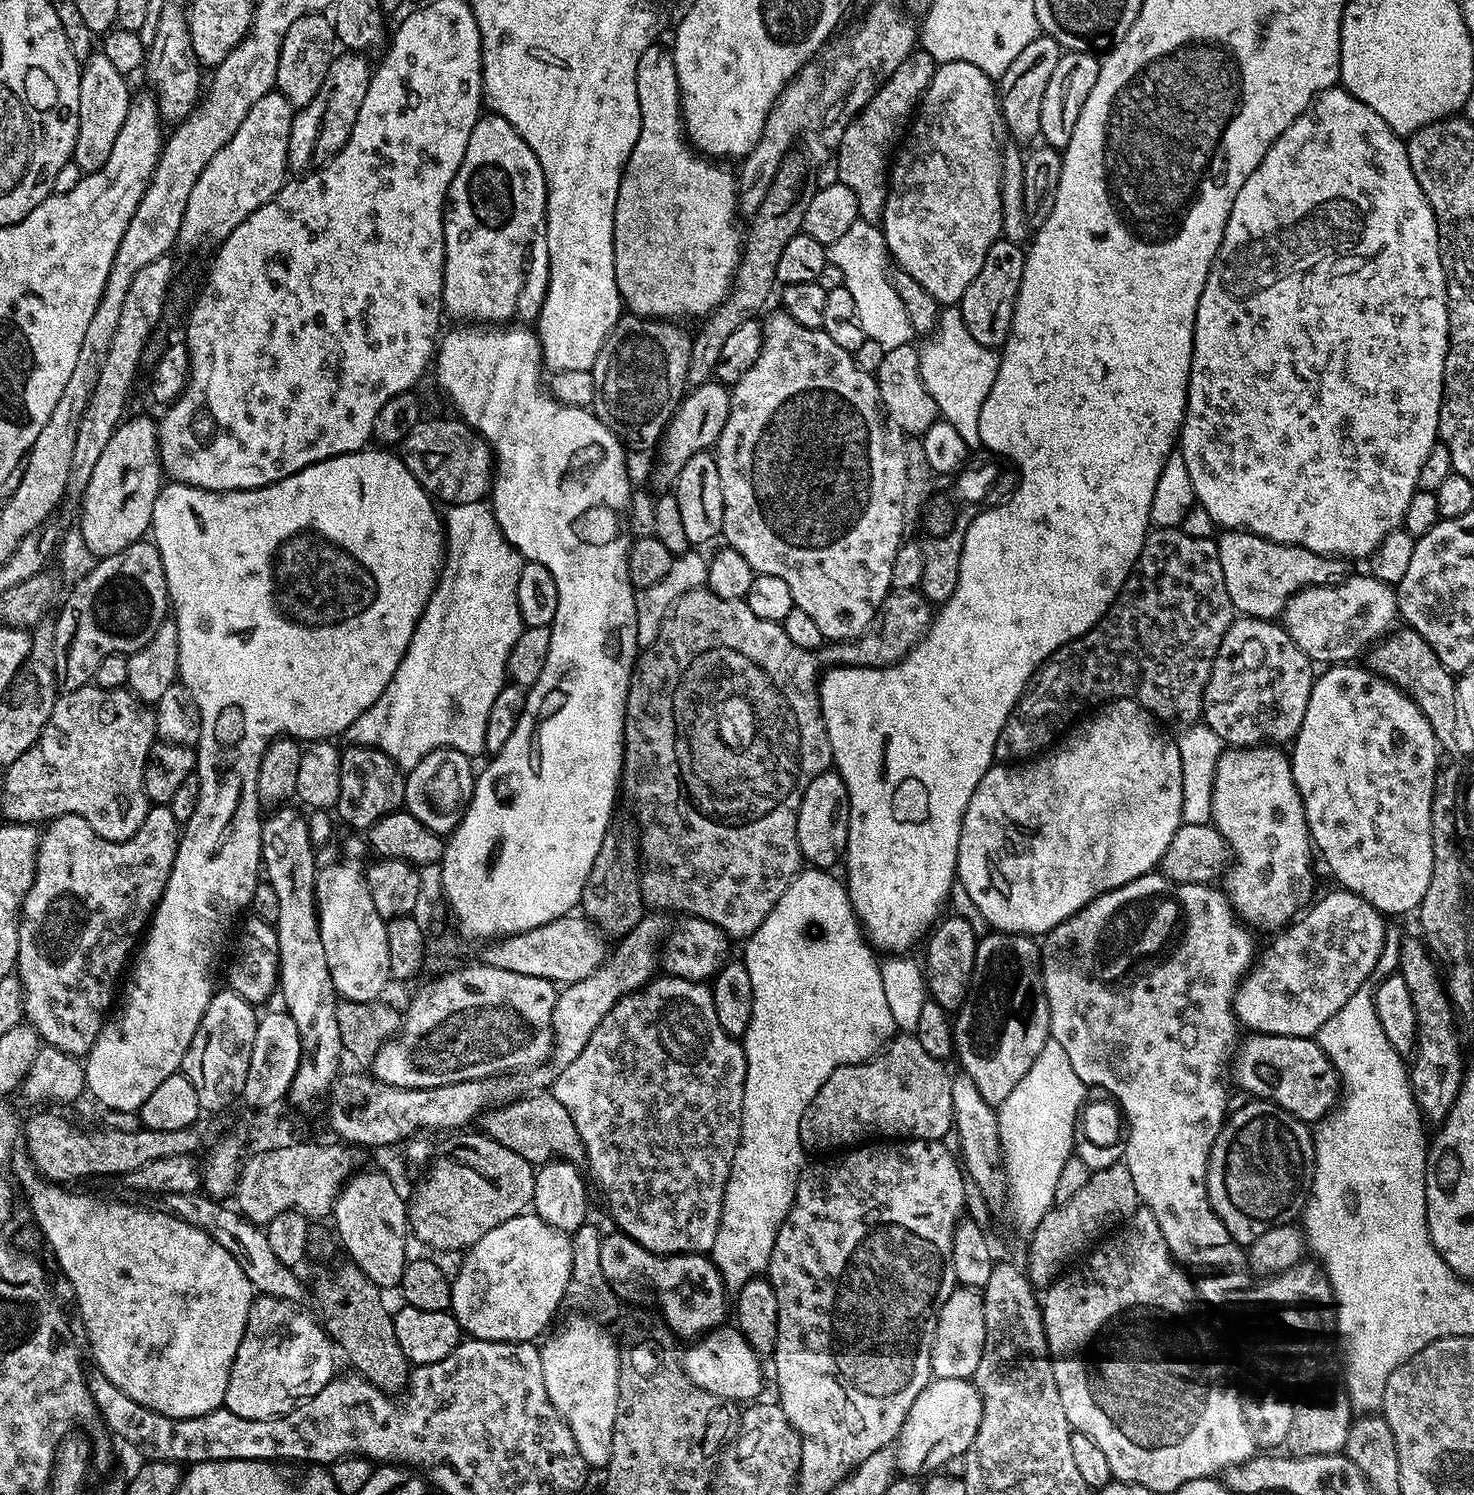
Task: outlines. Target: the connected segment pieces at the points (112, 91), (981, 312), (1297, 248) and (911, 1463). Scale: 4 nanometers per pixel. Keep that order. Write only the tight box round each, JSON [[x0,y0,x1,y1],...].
[[78,51,132,172],[959,238,1026,350],[1178,90,1448,558],[894,1378,982,1478]]

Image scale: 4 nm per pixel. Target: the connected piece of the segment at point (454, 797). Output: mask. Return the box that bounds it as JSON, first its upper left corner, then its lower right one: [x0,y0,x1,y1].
[404,748,477,837]

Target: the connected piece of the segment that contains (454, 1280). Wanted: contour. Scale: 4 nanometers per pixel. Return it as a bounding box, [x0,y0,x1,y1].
[450,1214,574,1344]

